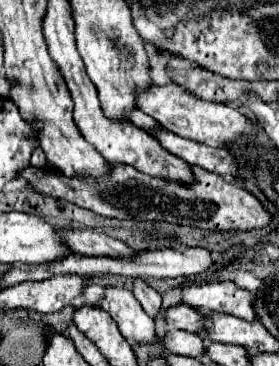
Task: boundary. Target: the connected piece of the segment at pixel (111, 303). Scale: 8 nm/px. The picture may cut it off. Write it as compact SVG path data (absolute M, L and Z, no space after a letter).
M105 286L103 300L107 312L117 322L119 332L127 340L153 344L153 340L157 338L153 328L153 318L143 312L141 304L135 300L135 296L131 296L131 290Z

